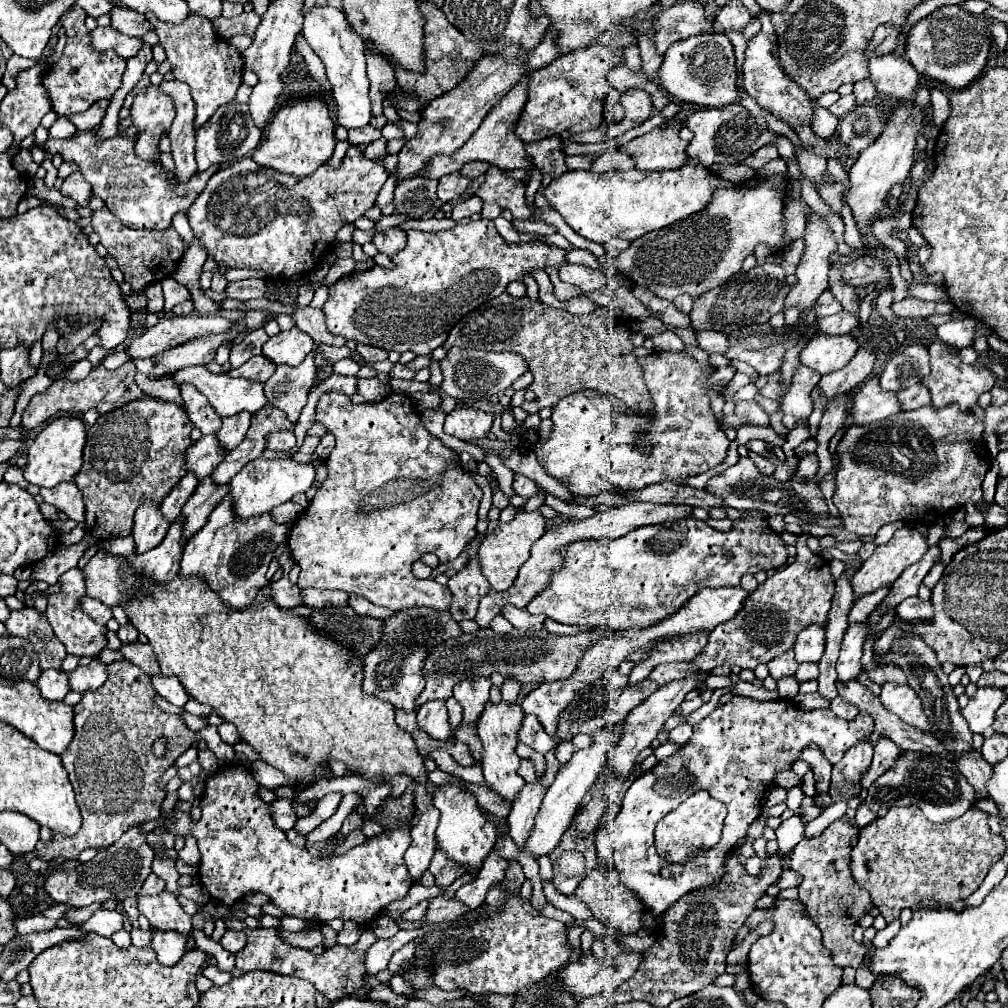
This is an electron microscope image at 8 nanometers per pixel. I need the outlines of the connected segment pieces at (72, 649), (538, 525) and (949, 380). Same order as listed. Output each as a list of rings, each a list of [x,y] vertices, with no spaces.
[[[72,568],[60,576],[62,588],[58,594],[52,594],[48,598],[48,622],[56,634],[56,638],[66,646],[67,653],[82,656],[92,656],[96,658],[98,652],[106,646],[106,628],[98,626],[94,620],[90,620],[88,614],[84,614],[80,608],[76,608],[76,600],[84,596],[84,576],[80,568]]]
[[[520,510],[520,512],[516,512],[512,522],[508,522],[508,524],[500,522],[496,526],[496,530],[490,536],[484,538],[484,542],[478,550],[478,564],[480,564],[480,570],[490,584],[490,590],[502,592],[502,590],[508,590],[514,584],[520,566],[530,556],[530,546],[540,536],[544,536],[544,532],[546,532],[546,518],[538,510],[534,510],[534,512]]]
[[[934,342],[930,346],[930,368],[932,368],[932,372],[930,372],[930,376],[926,376],[922,380],[922,384],[930,390],[934,408],[958,404],[958,408],[962,412],[972,412],[972,408],[978,404],[978,398],[996,384],[996,376],[992,374],[992,370],[988,366],[984,366],[982,362],[976,362],[976,364],[962,362],[958,350],[952,346],[946,346],[942,342]]]

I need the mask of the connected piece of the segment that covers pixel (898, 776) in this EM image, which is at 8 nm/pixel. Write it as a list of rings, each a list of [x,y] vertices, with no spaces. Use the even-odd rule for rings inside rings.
[[[902,752],[896,764],[868,788],[866,796],[866,804],[874,812],[878,812],[880,808],[916,804],[924,812],[924,816],[936,824],[962,816],[974,804],[974,800],[978,800],[978,796],[976,792],[972,792],[966,776],[956,768],[954,760],[922,752]]]

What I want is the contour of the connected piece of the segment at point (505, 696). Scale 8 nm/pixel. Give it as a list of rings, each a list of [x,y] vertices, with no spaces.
[[[506,680],[502,686],[502,700],[508,704],[516,704],[518,692],[520,692],[520,684],[516,684],[514,680]]]

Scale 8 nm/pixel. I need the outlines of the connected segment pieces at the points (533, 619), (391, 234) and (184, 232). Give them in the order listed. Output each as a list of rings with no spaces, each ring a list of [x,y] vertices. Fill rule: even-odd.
[[[504,606],[502,616],[518,630],[542,630],[544,628],[544,616],[532,616],[526,610],[514,608],[514,606]]]
[[[390,228],[390,230],[384,230],[380,234],[374,234],[374,240],[372,244],[378,248],[380,254],[386,254],[386,256],[394,256],[396,252],[400,252],[406,244],[406,232],[400,230],[400,228]]]
[[[178,212],[178,214],[174,214],[174,218],[172,218],[172,226],[174,226],[174,230],[180,234],[182,242],[186,244],[186,248],[190,248],[194,236],[192,236],[192,230],[190,230],[186,212]]]

